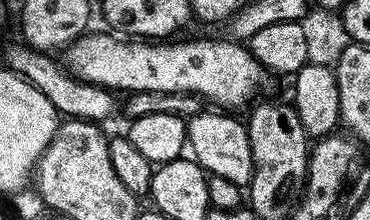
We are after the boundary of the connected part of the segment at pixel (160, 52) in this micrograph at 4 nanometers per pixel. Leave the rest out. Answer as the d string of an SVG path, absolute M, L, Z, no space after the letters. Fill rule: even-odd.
M89 31L78 40L69 41L63 50L64 68L73 73L79 81L101 85L103 89L109 91L128 89L127 91L132 93L142 91L195 93L205 102L213 101L216 104L213 106L224 111L240 111L236 109L255 102L256 92L264 85L266 70L253 59L243 44L231 39L137 43L135 40L121 39L111 32L108 33Z

